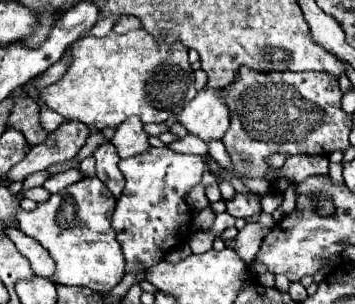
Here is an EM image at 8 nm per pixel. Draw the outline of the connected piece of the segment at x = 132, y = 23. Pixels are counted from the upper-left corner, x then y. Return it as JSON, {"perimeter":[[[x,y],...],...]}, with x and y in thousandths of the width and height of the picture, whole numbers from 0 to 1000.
{"perimeter":[[[341,53],[330,72],[324,72],[324,105],[330,112],[352,112],[352,105],[363,105],[363,99],[386,99],[397,86],[397,66],[386,66],[380,53]]]}

